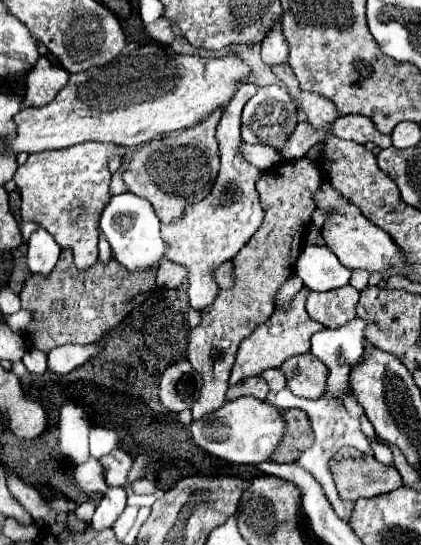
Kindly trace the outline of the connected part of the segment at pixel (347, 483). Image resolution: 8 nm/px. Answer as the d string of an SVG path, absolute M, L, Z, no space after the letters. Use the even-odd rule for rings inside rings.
M341 448L329 462L329 468L331 468L331 474L333 474L333 480L335 480L335 486L337 486L337 492L343 500L357 500L357 498L373 498L373 496L379 496L379 494L385 494L385 492L391 492L399 486L403 486L401 482L401 474L397 472L395 466L387 466L387 464L381 464L373 458L373 454L361 454L359 450L355 448Z

